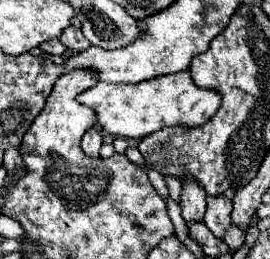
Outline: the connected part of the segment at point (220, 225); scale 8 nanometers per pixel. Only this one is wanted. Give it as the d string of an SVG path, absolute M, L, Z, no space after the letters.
M226 196L224 198L206 198L206 202L208 202L208 208L206 208L204 224L212 230L212 234L222 238L226 228L230 228L232 202Z

